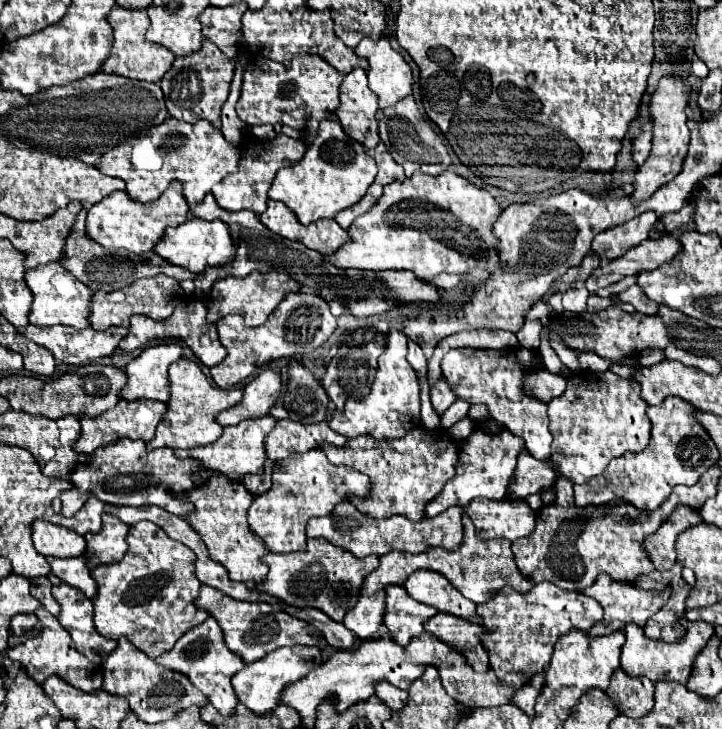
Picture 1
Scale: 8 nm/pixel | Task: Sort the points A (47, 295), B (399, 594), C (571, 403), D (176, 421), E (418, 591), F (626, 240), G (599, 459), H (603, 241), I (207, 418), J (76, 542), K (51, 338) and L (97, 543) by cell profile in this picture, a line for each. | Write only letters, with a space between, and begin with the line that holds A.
A
B
C G
D I
E
F H
J
K
L

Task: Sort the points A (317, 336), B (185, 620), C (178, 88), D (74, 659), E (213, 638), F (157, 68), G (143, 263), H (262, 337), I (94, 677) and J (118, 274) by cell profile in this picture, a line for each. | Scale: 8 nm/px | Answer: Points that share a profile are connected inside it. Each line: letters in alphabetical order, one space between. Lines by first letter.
A H
B
C
D I
E
F
G J

